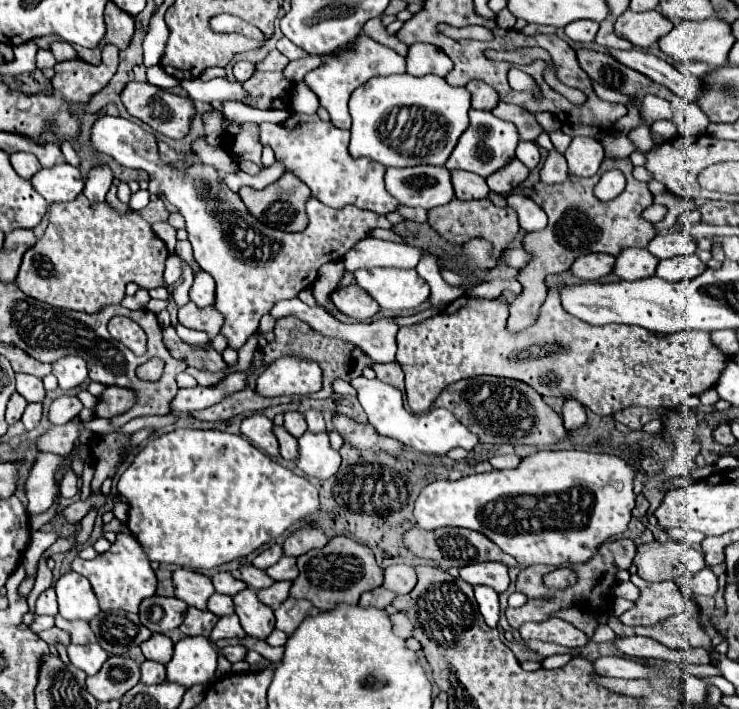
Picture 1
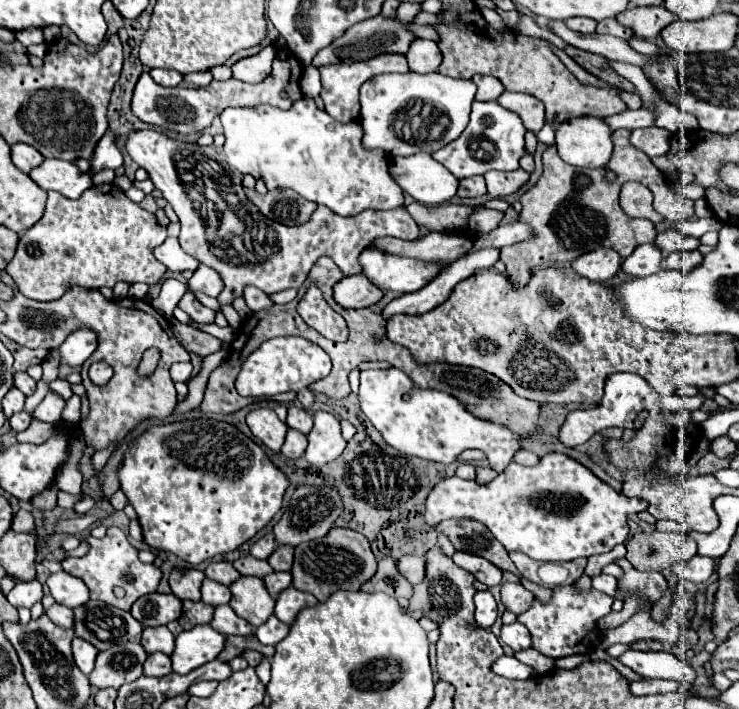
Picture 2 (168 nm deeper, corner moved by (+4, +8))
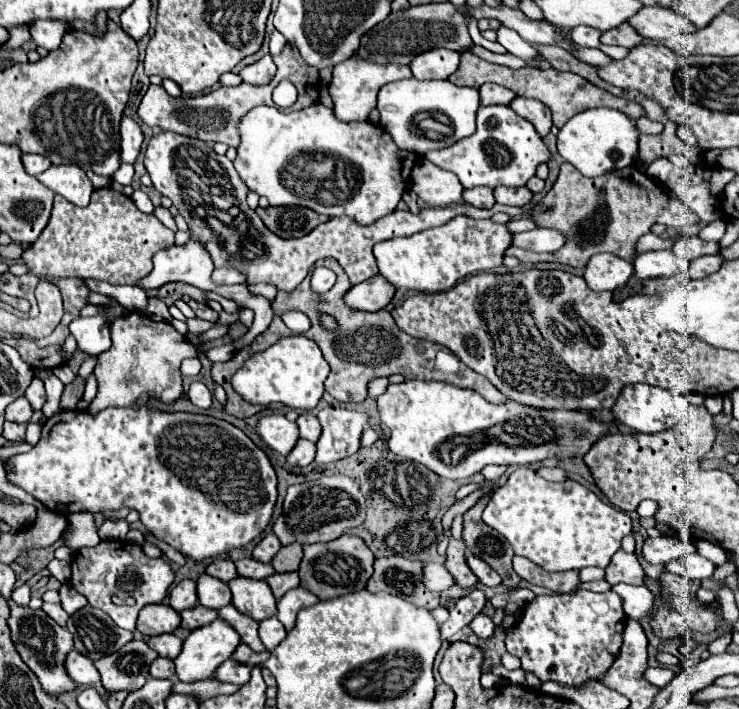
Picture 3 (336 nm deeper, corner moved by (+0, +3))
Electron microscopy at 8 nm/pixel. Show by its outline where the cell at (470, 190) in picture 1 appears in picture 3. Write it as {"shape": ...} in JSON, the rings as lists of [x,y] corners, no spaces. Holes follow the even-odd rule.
{"shape":[[[477,187],[477,189],[469,189],[469,191],[465,189],[463,199],[477,209],[491,209],[495,205],[493,189],[489,189],[489,187]]]}

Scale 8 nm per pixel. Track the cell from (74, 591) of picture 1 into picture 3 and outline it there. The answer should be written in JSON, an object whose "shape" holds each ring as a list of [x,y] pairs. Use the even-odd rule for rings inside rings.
{"shape":[[[67,583],[61,586],[59,596],[63,609],[70,615],[73,615],[74,612],[88,604],[87,599]],[[65,605],[67,605],[67,607],[65,607]]]}

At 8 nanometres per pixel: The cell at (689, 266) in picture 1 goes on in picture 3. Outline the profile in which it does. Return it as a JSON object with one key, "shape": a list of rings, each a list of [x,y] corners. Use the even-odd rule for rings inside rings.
{"shape":[[[705,255],[705,257],[699,257],[695,261],[689,263],[687,267],[687,277],[689,279],[703,279],[711,273],[715,273],[717,269],[721,269],[723,265],[723,257],[721,255]]]}

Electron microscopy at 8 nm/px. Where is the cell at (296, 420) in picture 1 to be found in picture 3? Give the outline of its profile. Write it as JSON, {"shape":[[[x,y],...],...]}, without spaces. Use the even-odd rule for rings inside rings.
{"shape":[[[301,413],[299,419],[297,419],[297,425],[299,425],[299,431],[301,431],[301,437],[303,439],[313,441],[313,443],[319,441],[321,423],[317,421],[317,417],[313,413]]]}

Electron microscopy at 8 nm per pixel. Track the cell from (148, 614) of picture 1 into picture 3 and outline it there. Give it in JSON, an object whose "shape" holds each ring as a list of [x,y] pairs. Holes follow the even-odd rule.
{"shape":[[[165,603],[145,605],[137,619],[137,629],[147,637],[173,633],[179,625],[181,625],[181,615]]]}

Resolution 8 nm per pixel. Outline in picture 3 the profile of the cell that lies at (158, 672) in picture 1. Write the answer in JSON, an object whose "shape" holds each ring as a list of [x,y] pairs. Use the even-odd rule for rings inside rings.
{"shape":[[[157,657],[151,663],[151,677],[155,677],[155,679],[171,679],[173,675],[175,675],[175,665],[173,665],[171,659]]]}

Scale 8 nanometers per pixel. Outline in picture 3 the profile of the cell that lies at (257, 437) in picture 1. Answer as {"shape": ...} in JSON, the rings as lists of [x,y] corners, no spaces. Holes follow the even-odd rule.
{"shape":[[[273,413],[273,415],[265,415],[259,419],[257,423],[257,433],[261,435],[261,439],[277,453],[287,455],[297,439],[299,439],[299,429],[297,423],[291,423],[285,415],[281,413]]]}

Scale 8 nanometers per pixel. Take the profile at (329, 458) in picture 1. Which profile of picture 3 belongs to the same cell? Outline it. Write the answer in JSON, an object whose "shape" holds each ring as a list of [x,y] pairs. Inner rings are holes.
{"shape":[[[325,407],[317,413],[323,433],[317,441],[315,463],[335,463],[359,451],[359,439],[369,415],[343,407]]]}

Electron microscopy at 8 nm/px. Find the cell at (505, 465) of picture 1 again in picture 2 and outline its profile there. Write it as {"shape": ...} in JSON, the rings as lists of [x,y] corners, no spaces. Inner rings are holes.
{"shape":[[[517,450],[515,456],[513,456],[513,460],[519,462],[519,464],[525,464],[525,466],[533,466],[533,464],[537,464],[539,456],[533,454],[533,452],[527,452],[527,450]]]}

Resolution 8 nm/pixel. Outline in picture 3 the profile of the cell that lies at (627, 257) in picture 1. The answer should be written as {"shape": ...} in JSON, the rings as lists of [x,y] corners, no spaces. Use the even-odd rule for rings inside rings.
{"shape":[[[649,251],[635,259],[635,277],[653,279],[653,277],[671,277],[681,271],[679,259],[673,251]]]}

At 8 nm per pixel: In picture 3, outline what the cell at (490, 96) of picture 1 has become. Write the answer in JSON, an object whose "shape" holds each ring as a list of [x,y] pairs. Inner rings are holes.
{"shape":[[[485,83],[481,89],[481,105],[509,105],[515,99],[515,93],[507,87],[495,85],[495,83]]]}

